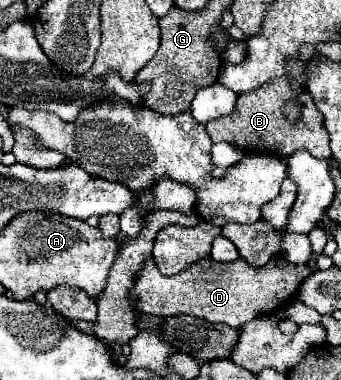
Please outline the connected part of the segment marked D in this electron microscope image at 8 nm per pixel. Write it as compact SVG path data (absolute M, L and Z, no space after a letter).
M273 255L263 267L251 267L241 257L231 263L217 263L211 257L205 257L177 275L165 277L159 273L153 257L149 257L133 281L131 303L141 313L163 317L193 315L211 323L227 323L241 329L247 321L283 307L297 293L301 281L309 273L307 265L293 265L283 255Z

